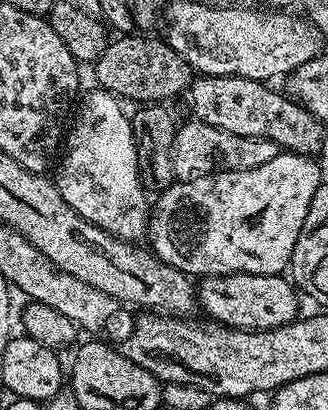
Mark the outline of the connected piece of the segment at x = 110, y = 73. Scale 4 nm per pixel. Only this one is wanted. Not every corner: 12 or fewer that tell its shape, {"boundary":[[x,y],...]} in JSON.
{"boundary":[[118,36],[92,66],[134,104],[185,95],[196,72],[161,37]]}

